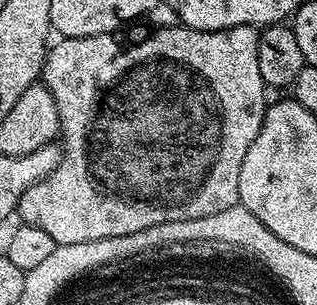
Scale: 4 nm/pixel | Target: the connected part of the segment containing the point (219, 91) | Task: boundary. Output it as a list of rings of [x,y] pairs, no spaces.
[[[176,23],[152,28],[150,32],[148,37],[143,37],[132,45],[119,33],[102,33],[88,37],[65,37],[56,40],[56,45],[54,42],[48,48],[41,81],[56,100],[61,152],[57,167],[49,171],[45,179],[33,183],[33,187],[29,187],[25,195],[21,195],[17,217],[24,225],[41,227],[41,231],[48,233],[55,240],[56,245],[93,243],[97,239],[133,235],[137,231],[145,231],[161,223],[205,219],[205,215],[217,215],[217,211],[225,211],[239,204],[241,163],[245,163],[245,151],[249,151],[253,139],[257,139],[261,131],[263,117],[267,113],[269,104],[269,98],[263,94],[265,86],[261,79],[261,71],[257,68],[257,43],[260,30],[253,25],[242,25],[232,29],[202,33],[196,29],[189,29],[182,23]]]

